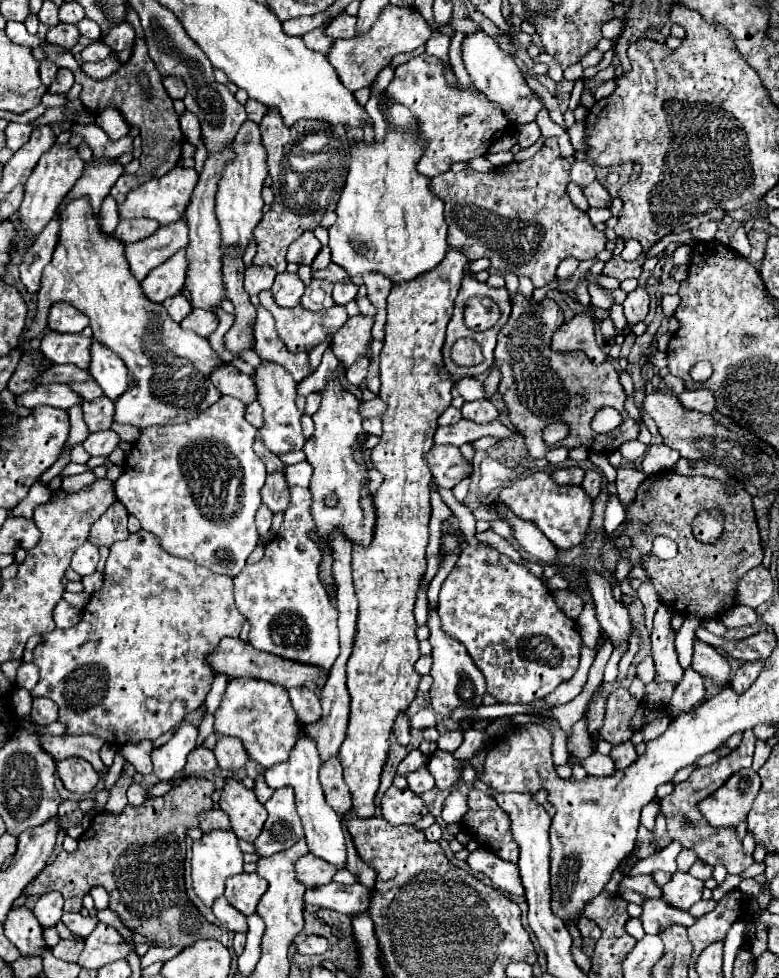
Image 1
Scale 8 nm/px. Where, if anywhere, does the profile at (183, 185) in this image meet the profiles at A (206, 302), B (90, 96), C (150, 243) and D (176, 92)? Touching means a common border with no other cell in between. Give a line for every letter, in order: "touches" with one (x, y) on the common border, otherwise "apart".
A: touches (192, 193)
B: touches (146, 181)
C: touches (170, 223)
D: apart

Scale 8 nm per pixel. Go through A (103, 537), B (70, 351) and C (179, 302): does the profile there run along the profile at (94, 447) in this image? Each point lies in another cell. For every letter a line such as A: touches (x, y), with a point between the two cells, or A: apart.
A: apart
B: apart
C: apart

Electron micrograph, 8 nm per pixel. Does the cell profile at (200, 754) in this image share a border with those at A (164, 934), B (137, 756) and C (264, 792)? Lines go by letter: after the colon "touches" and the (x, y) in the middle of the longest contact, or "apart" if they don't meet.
A: touches (197, 776)
B: apart
C: apart

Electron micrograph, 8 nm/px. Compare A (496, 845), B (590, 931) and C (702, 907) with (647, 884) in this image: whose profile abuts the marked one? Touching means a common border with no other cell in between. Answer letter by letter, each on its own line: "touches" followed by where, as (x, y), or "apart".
A: apart
B: apart
C: apart

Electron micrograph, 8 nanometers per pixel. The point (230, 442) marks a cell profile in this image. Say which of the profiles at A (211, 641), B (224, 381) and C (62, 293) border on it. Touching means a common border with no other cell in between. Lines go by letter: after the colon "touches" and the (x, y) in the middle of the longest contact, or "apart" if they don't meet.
A: touches (184, 558)
B: touches (236, 398)
C: touches (182, 421)

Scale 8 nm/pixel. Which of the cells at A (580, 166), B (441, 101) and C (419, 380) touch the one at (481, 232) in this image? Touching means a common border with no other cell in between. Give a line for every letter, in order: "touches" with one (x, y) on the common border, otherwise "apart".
A: touches (571, 168)
B: touches (440, 173)
C: touches (459, 250)

